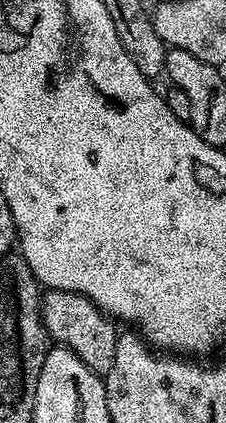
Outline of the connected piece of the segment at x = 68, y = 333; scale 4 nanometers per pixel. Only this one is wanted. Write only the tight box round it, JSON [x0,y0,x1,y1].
[43,289,121,368]

